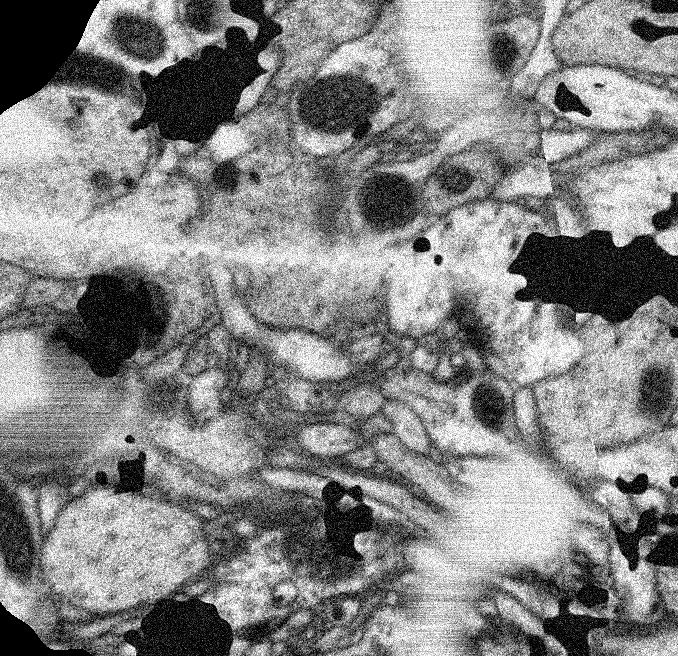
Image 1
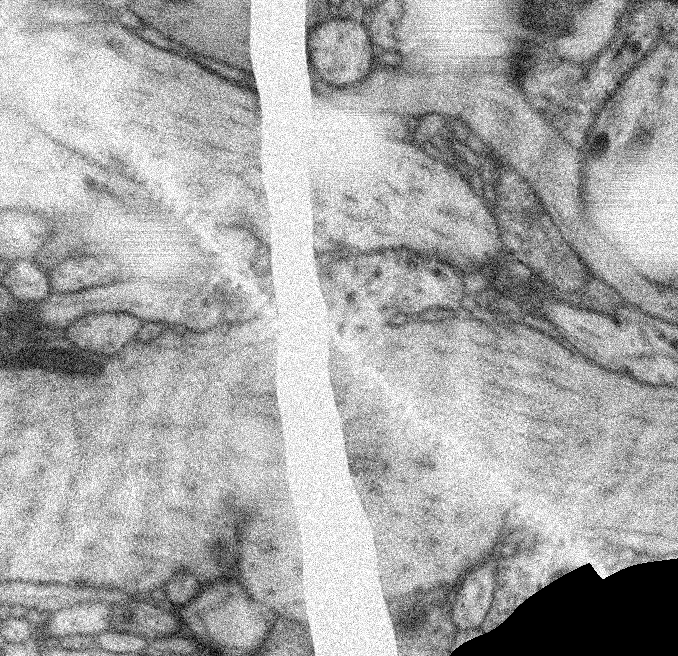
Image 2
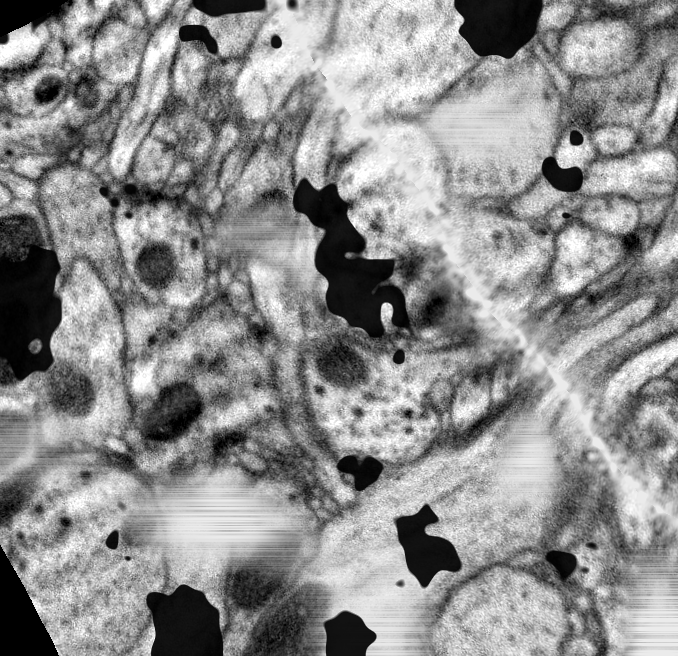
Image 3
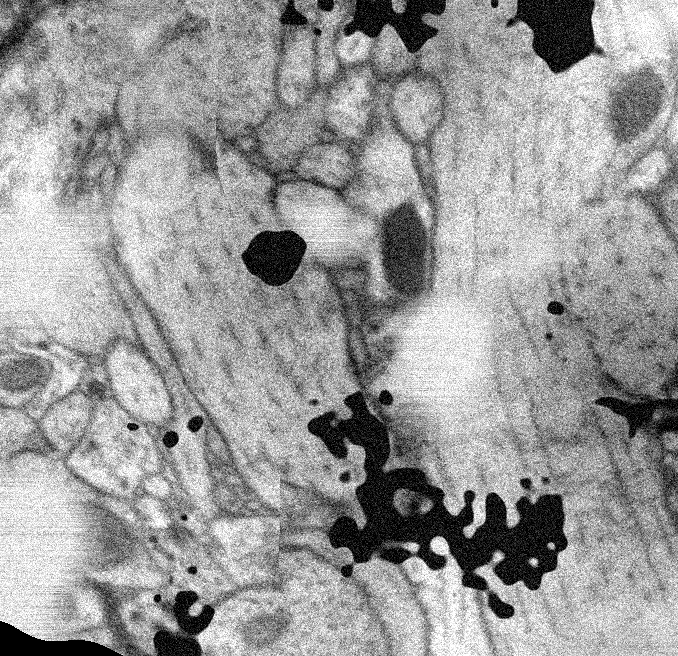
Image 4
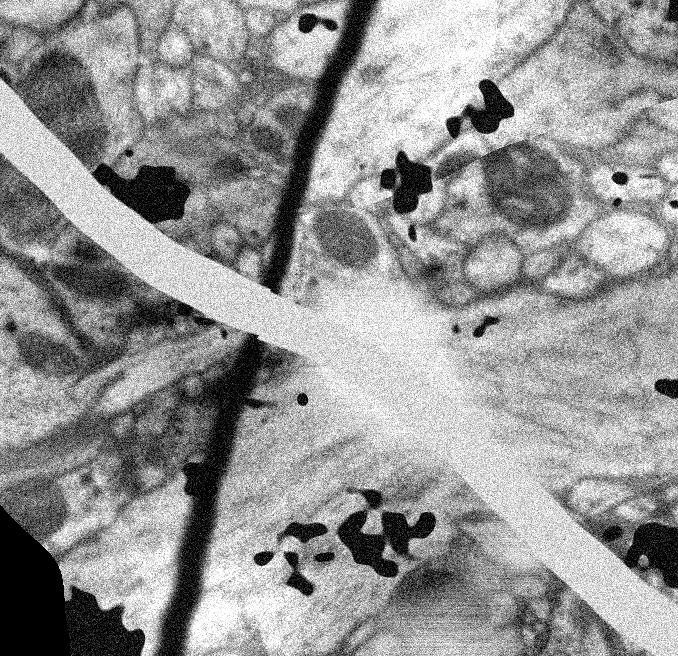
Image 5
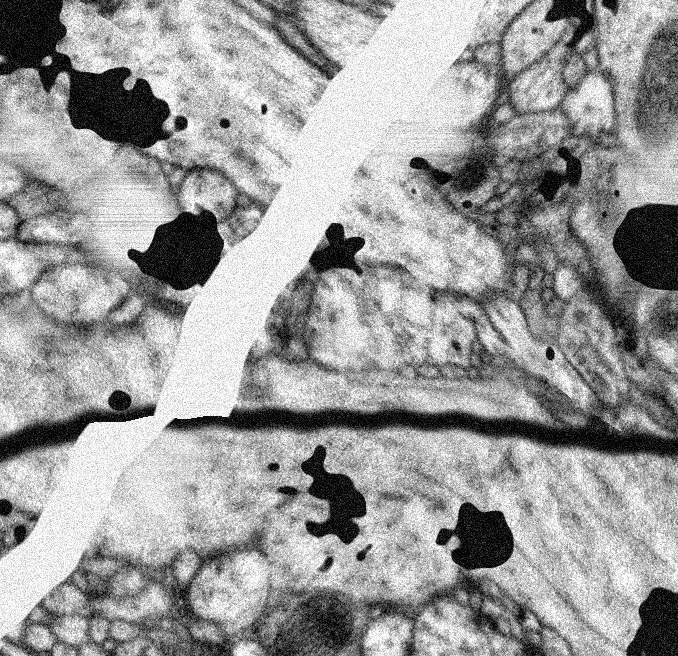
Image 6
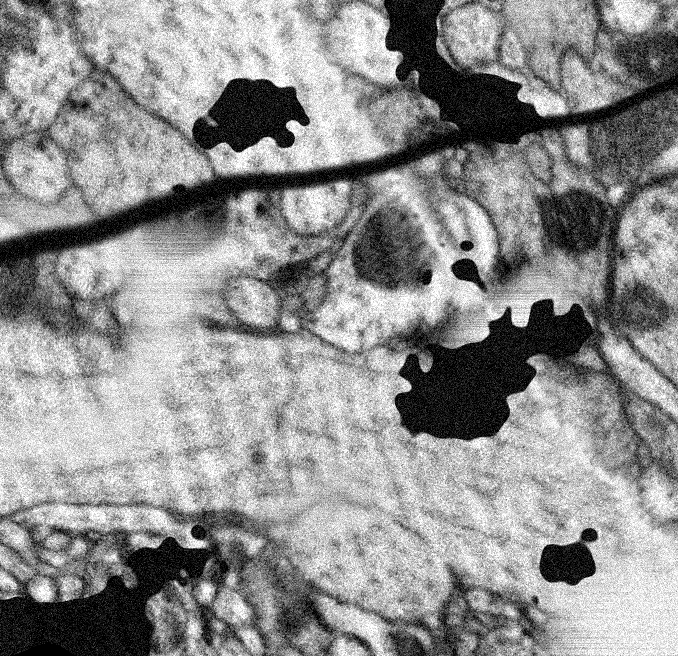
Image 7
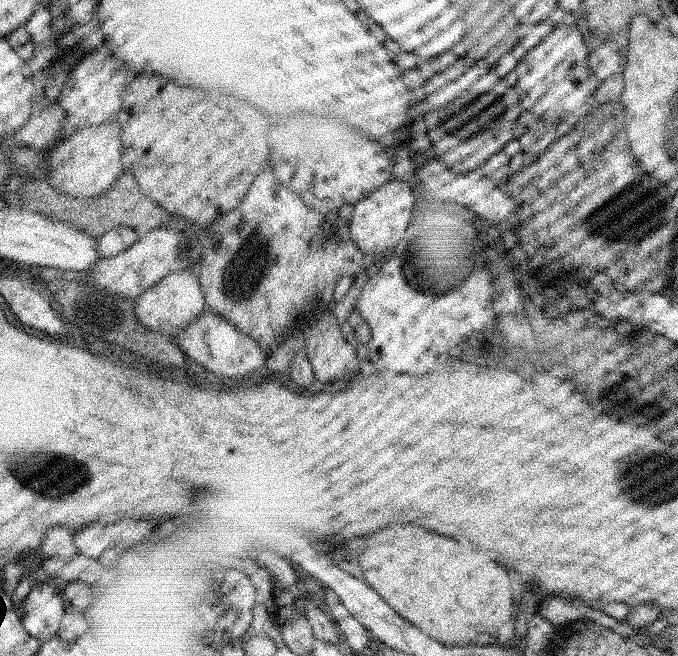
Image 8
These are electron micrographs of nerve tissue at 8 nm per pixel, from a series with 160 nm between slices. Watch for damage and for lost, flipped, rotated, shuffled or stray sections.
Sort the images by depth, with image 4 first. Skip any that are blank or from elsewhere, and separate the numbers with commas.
4, 2, 6, 5, 7, 8, 3, 1

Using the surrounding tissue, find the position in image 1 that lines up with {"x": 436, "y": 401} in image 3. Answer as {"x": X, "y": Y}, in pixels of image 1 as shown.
{"x": 359, "y": 398}

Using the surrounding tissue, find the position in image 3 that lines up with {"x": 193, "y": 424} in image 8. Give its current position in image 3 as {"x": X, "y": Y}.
{"x": 606, "y": 324}

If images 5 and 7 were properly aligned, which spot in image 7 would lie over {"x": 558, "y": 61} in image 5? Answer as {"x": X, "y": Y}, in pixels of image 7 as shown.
{"x": 132, "y": 118}

